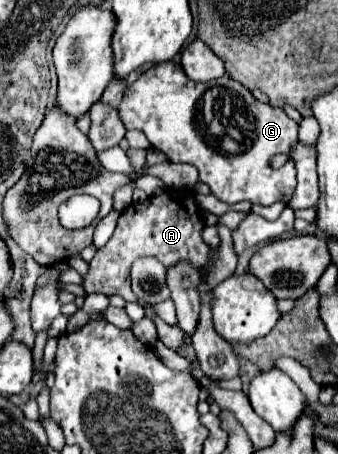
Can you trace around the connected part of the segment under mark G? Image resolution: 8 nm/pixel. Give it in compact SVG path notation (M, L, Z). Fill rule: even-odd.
M162 62L154 68L150 68L146 74L142 74L122 96L122 102L118 104L118 114L124 122L124 126L128 130L140 130L146 134L148 142L152 148L160 150L166 154L166 158L170 162L184 162L184 164L192 164L198 168L200 174L200 182L208 184L210 192L222 200L222 202L242 202L248 200L252 204L262 204L262 206L270 206L274 202L284 202L288 204L288 200L294 194L296 188L296 168L294 162L286 162L280 168L272 168L270 166L270 158L274 154L288 154L294 144L298 142L298 124L294 120L290 120L286 116L286 112L282 108L274 108L270 104L262 104L260 100L256 100L252 96L252 92L248 88L244 88L240 82L232 80L228 74L224 74L218 80L210 80L210 82L194 82L190 80L182 66L176 62ZM212 106L216 120L222 124L224 132L222 132L222 146L226 146L222 152L216 148L220 138L214 138L214 142L208 142L208 136L212 136L208 132L208 126L204 124L202 118L202 110Z

